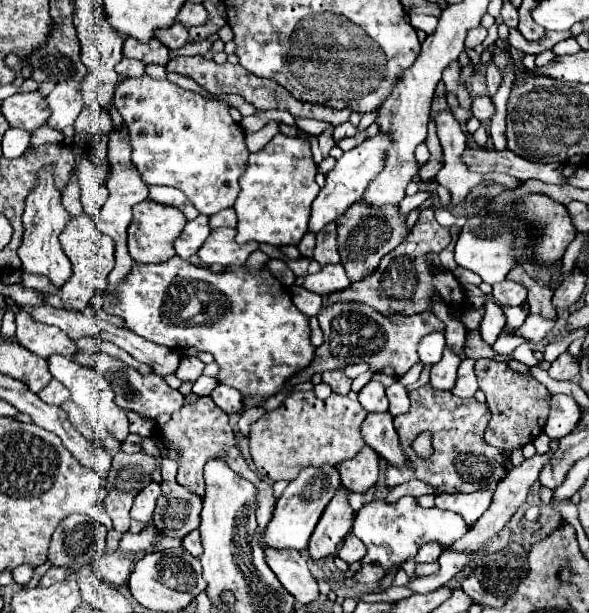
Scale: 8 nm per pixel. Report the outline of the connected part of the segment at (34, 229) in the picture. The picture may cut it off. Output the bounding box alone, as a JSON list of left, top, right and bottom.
[18,166,72,288]

